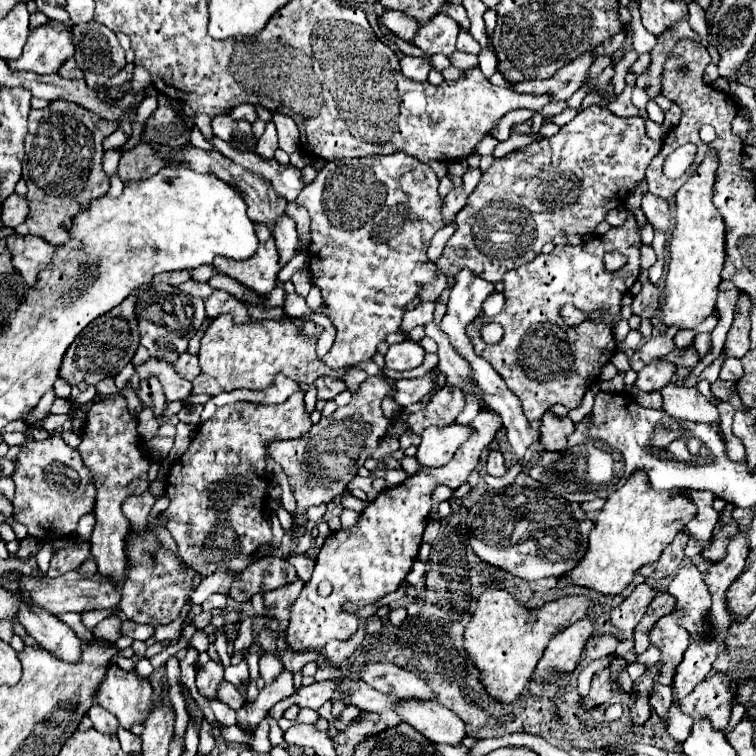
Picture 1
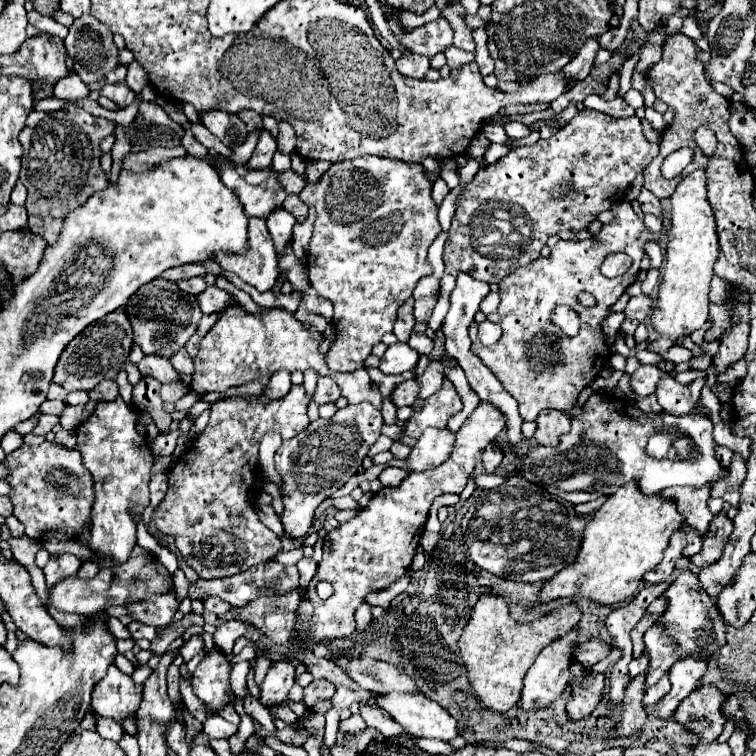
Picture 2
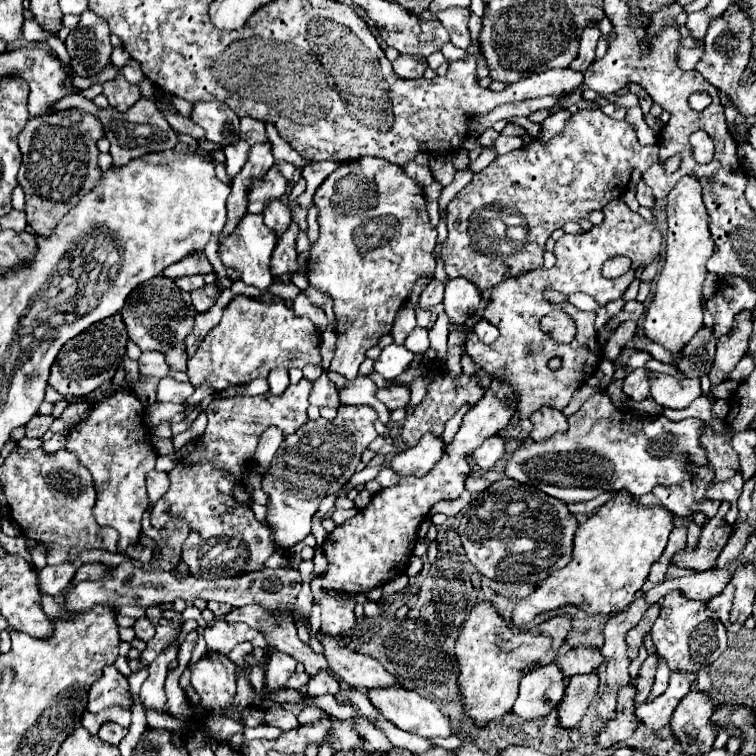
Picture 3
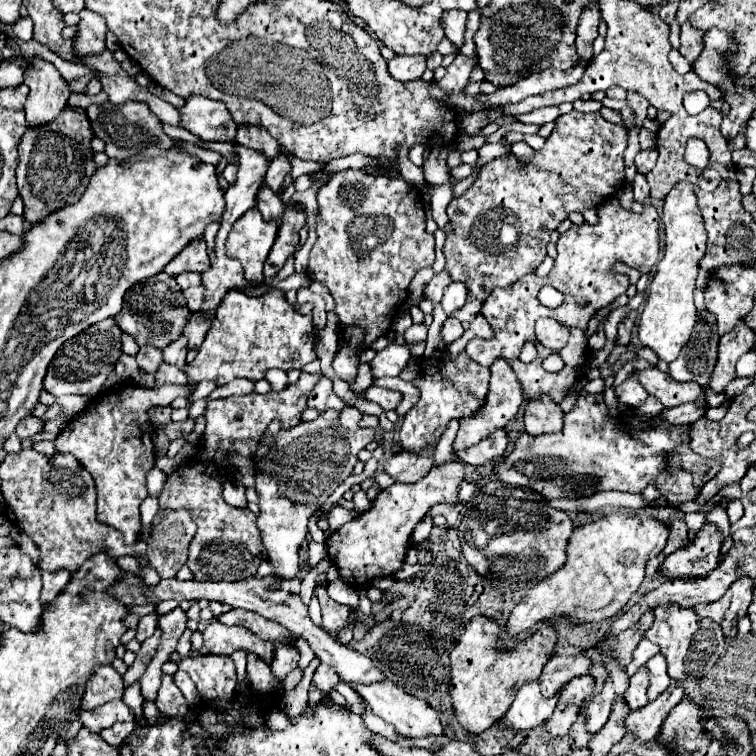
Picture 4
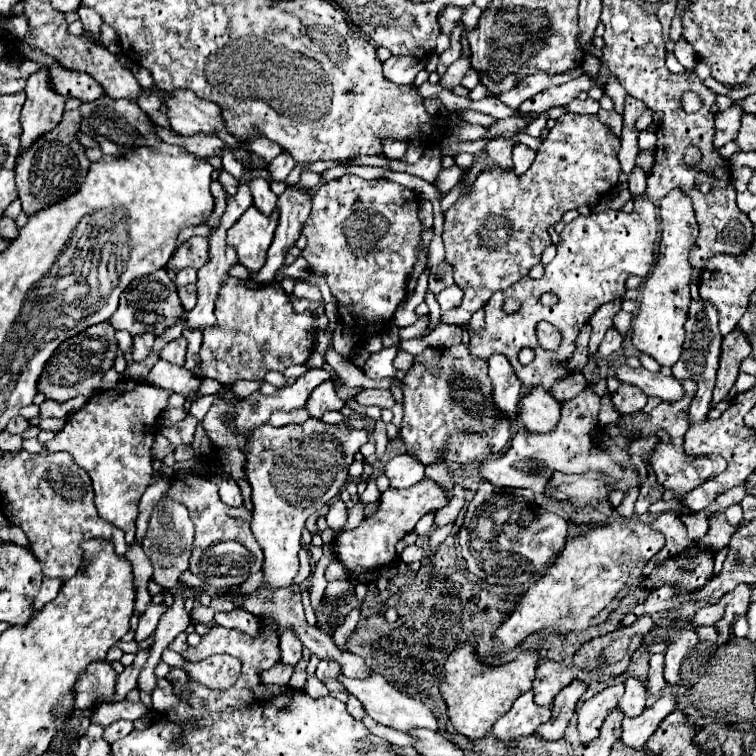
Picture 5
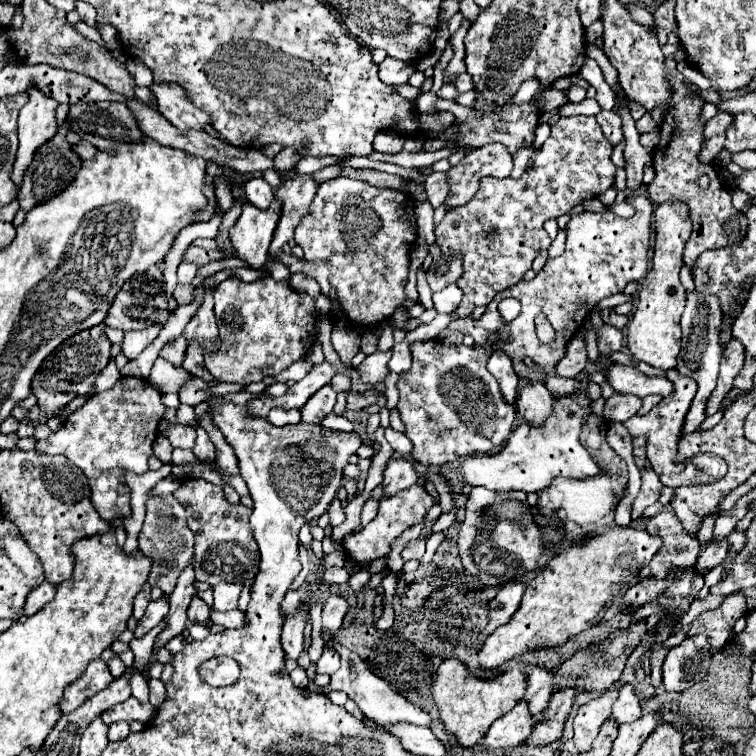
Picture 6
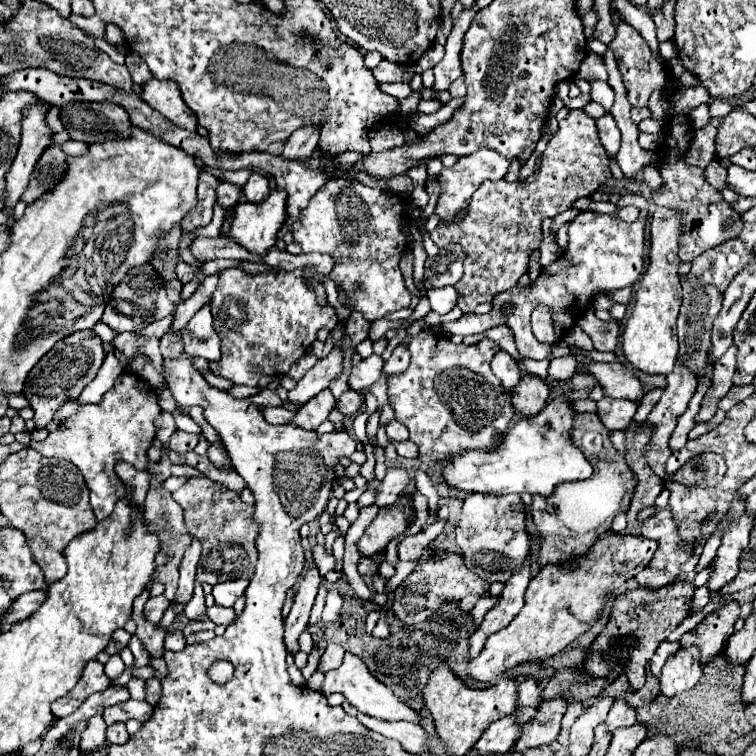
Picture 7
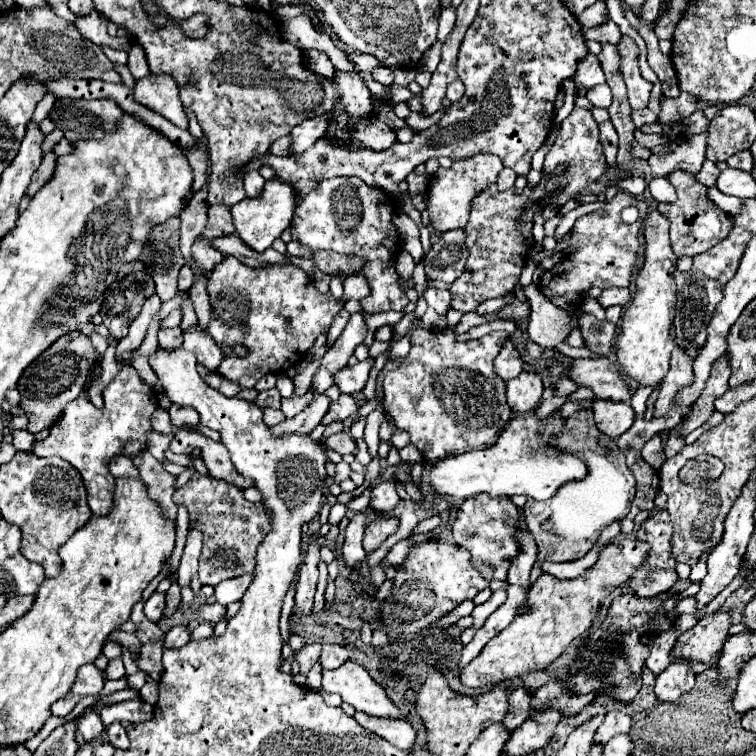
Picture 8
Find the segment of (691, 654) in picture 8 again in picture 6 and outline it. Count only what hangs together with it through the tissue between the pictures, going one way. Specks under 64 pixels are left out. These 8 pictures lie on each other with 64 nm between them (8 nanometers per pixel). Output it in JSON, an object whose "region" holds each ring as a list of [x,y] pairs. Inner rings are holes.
{"region":[[[730,594],[724,598],[724,602],[708,612],[702,612],[686,632],[686,638],[698,636],[702,630],[708,636],[712,652],[722,650],[728,640],[732,638],[734,622],[746,614],[746,598],[742,594]]]}

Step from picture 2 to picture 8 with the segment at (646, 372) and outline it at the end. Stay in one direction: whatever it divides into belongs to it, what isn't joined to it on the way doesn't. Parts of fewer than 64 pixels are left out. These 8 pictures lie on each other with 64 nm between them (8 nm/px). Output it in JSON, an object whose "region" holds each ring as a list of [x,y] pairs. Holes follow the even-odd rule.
{"region":[[[594,400],[592,404],[594,420],[600,432],[608,438],[622,436],[634,422],[632,406],[626,402],[608,402],[608,400]]]}

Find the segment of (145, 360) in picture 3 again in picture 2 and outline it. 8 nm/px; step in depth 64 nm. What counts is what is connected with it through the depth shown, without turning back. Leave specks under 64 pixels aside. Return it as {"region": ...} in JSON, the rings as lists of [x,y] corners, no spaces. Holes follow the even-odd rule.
{"region":[[[144,356],[138,362],[138,370],[142,376],[152,376],[158,382],[168,382],[168,380],[180,380],[178,372],[172,368],[168,358],[160,358],[160,356]]]}

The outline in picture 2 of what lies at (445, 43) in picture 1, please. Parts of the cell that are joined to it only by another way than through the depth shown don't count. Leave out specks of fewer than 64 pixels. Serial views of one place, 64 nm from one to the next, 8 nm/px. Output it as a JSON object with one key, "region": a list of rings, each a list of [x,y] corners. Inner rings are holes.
{"region":[[[382,6],[382,12],[388,20],[388,26],[392,30],[392,34],[396,36],[396,40],[410,52],[414,54],[422,54],[422,56],[428,56],[432,58],[434,54],[438,52],[444,52],[450,44],[452,44],[452,28],[448,26],[446,20],[438,18],[422,28],[414,28],[412,32],[404,30],[398,22],[398,10],[390,8],[390,6]],[[430,50],[436,50],[436,52],[430,52]]]}

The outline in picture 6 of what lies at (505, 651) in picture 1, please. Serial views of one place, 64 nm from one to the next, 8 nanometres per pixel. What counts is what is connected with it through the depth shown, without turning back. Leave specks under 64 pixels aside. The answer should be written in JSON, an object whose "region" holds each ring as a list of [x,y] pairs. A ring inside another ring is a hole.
{"region":[[[450,658],[438,666],[430,690],[432,690],[432,700],[440,710],[440,720],[444,724],[444,730],[454,734],[462,748],[472,748],[480,742],[484,732],[488,732],[488,724],[492,724],[492,720],[498,720],[500,716],[508,714],[518,704],[518,700],[522,700],[524,684],[526,678],[522,666],[516,666],[514,670],[500,674],[492,680],[478,680],[466,670],[462,662]]]}

